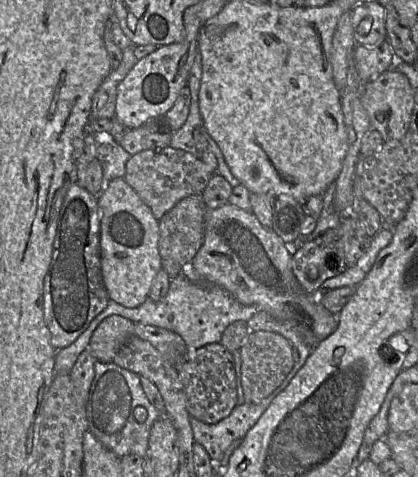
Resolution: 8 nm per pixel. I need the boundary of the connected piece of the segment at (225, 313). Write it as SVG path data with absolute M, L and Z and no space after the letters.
M181 272L170 280L168 293L160 301L153 301L148 297L138 307L128 308L109 299L107 307L92 320L88 328L71 345L57 350L55 374L71 372L78 356L84 350L89 349L90 339L98 325L110 315L120 315L134 323L153 325L177 333L186 343L188 360L192 360L199 348L210 343L219 343L224 330L231 323L236 321L247 323L257 311L255 306L240 303L224 289L192 281L185 272Z

